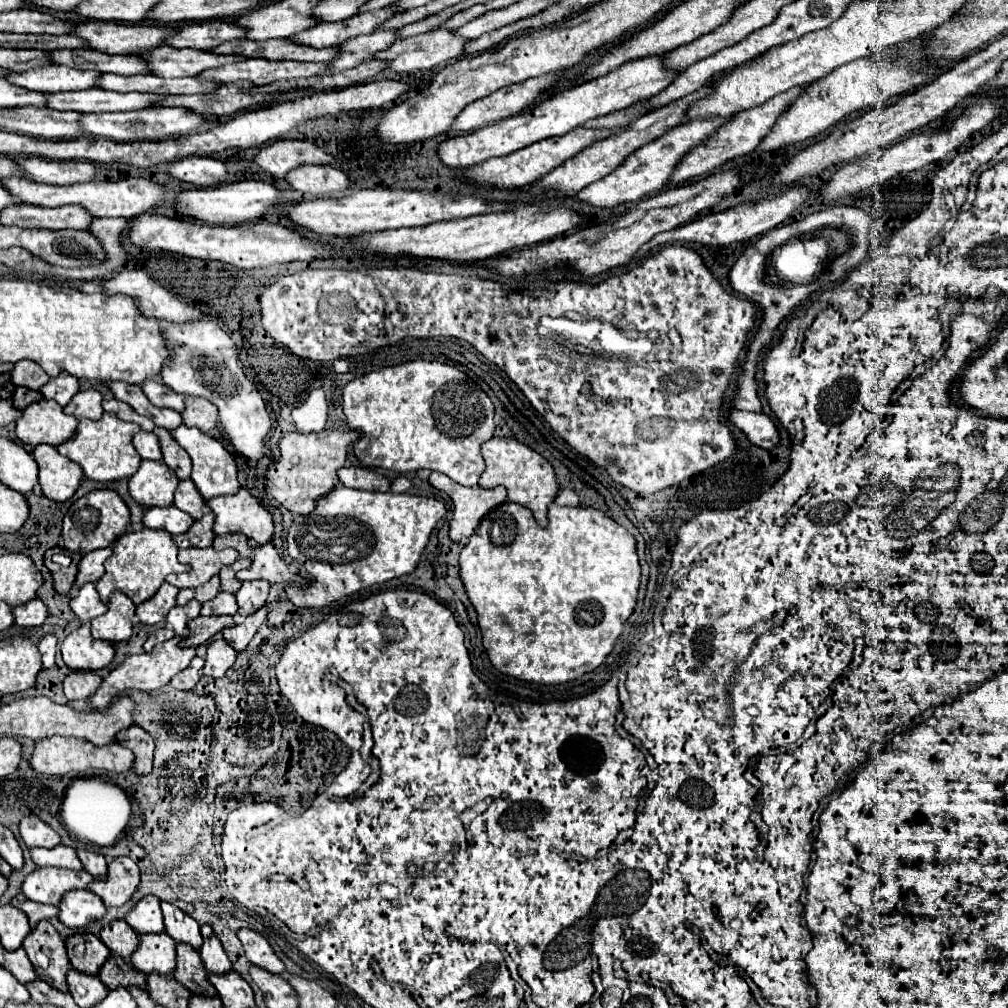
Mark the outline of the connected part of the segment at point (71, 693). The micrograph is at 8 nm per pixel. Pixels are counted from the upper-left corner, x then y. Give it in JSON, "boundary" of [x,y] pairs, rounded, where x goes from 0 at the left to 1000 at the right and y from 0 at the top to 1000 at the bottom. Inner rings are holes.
{"boundary":[[[72,666],[72,668],[68,668],[64,672],[64,678],[63,678],[64,689],[66,689],[68,695],[86,693],[86,691],[90,691],[96,686],[100,676],[102,674],[96,668],[92,668],[92,666],[78,666],[78,668]]]}

